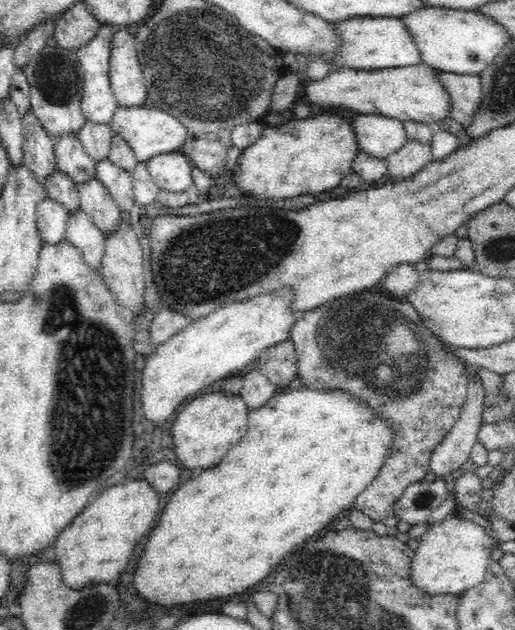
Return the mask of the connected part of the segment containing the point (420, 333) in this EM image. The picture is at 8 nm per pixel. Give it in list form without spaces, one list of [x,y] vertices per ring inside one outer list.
[[[370,291],[338,297],[318,309],[300,313],[290,336],[289,340],[296,348],[297,375],[301,385],[318,391],[345,391],[374,410],[374,414],[392,428],[393,442],[381,470],[354,500],[352,508],[362,510],[374,522],[382,521],[387,527],[395,526],[398,523],[398,516],[394,514],[396,501],[402,497],[406,487],[424,480],[433,449],[460,419],[462,406],[467,398],[469,373],[464,368],[466,363],[426,328],[416,309],[406,299],[390,299]]]

